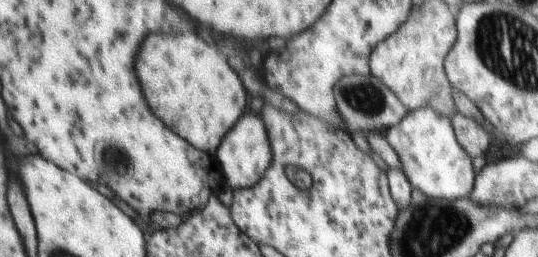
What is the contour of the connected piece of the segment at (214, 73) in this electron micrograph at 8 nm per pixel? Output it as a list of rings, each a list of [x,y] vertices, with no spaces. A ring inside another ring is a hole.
[[[150,34],[140,50],[138,62],[138,76],[144,88],[144,94],[150,102],[150,108],[158,114],[158,118],[166,120],[174,132],[178,132],[182,138],[190,140],[196,148],[216,154],[220,142],[236,126],[236,122],[242,118],[248,106],[248,94],[240,80],[240,76],[232,70],[228,60],[210,44],[206,44],[196,34]]]

